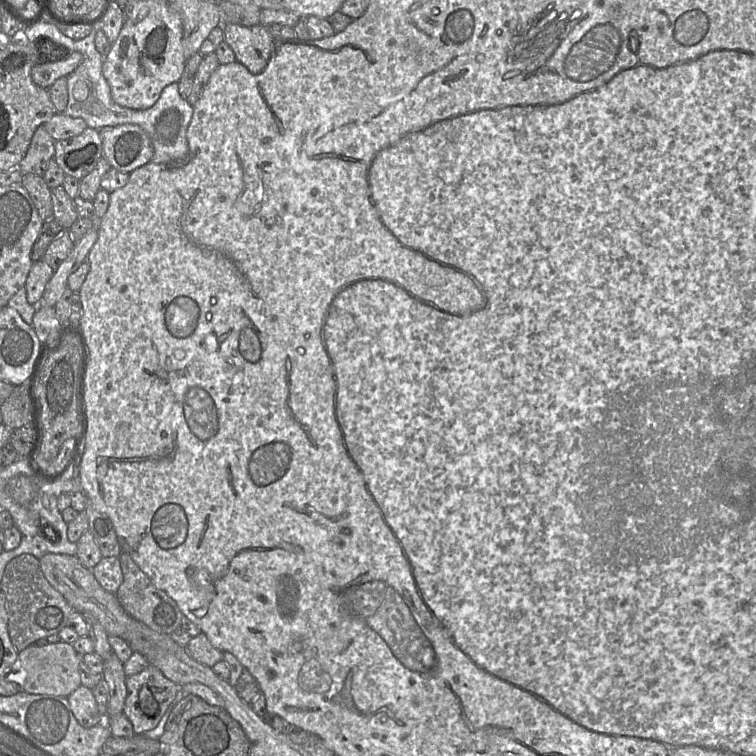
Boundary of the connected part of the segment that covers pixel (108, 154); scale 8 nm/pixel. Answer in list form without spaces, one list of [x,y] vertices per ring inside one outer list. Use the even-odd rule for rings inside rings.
[[[122,124],[99,130],[103,157],[112,168],[130,174],[151,162],[154,154],[148,134],[138,125]]]

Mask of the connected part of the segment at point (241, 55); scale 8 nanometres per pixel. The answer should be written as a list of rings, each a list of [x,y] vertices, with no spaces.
[[[222,24],[224,40],[232,48],[236,60],[251,73],[259,74],[267,66],[273,52],[274,37],[268,26],[251,27]]]

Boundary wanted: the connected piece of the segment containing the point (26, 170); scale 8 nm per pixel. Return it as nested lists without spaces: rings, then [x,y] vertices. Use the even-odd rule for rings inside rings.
[[[44,124],[40,125],[31,140],[26,155],[19,164],[22,174],[43,176],[49,161],[54,158],[55,140],[46,131]]]

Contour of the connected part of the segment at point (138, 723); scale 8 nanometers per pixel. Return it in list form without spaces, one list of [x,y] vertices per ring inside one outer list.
[[[152,665],[127,676],[125,684],[123,715],[130,721],[135,735],[157,726],[180,688]]]

